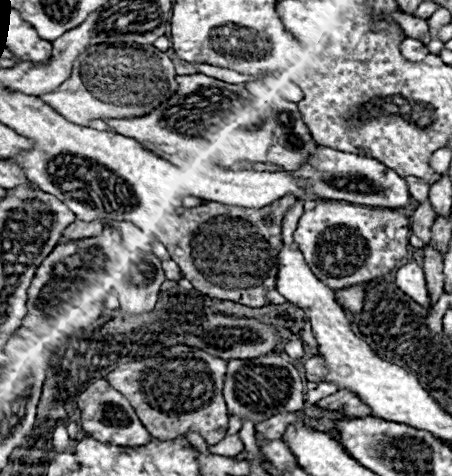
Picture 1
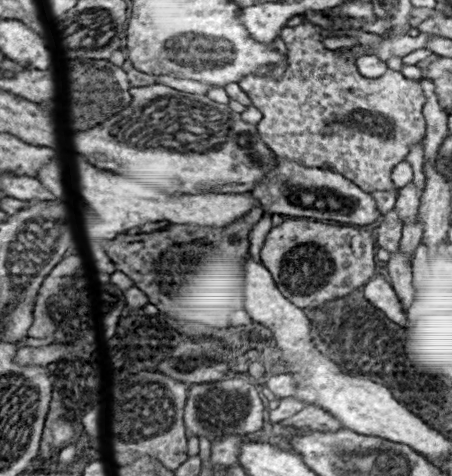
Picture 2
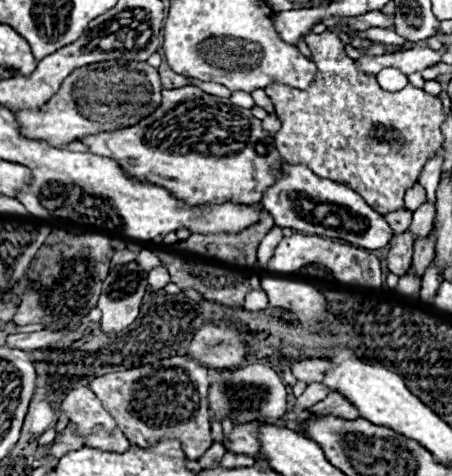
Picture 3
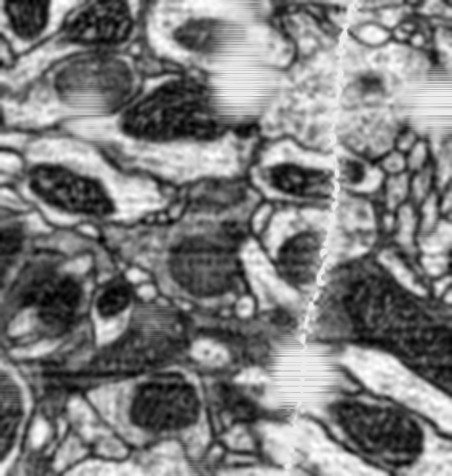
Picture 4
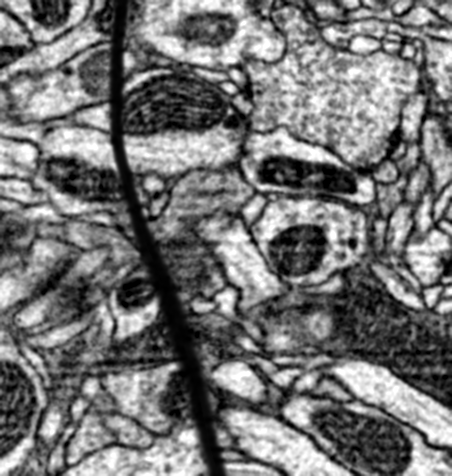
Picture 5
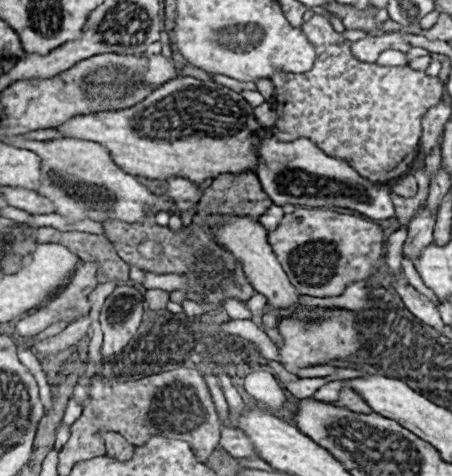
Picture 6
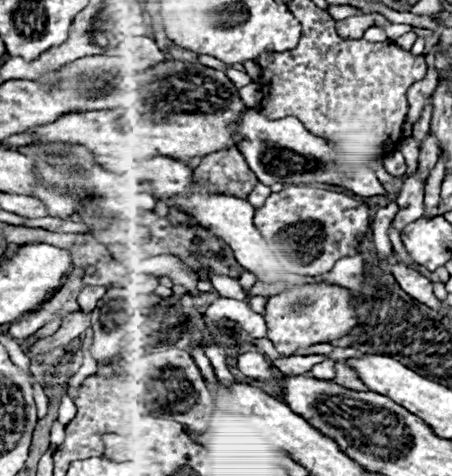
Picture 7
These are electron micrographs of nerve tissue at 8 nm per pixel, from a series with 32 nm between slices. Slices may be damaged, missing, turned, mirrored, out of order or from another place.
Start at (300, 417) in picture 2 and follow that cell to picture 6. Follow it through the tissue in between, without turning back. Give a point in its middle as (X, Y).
(351, 400)

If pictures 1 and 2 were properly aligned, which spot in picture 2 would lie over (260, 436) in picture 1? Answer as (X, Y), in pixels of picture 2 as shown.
(218, 459)

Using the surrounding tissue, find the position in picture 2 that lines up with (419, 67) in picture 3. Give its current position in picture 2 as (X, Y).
(398, 54)

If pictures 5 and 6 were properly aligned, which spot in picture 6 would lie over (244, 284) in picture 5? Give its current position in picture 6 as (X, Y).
(269, 293)

